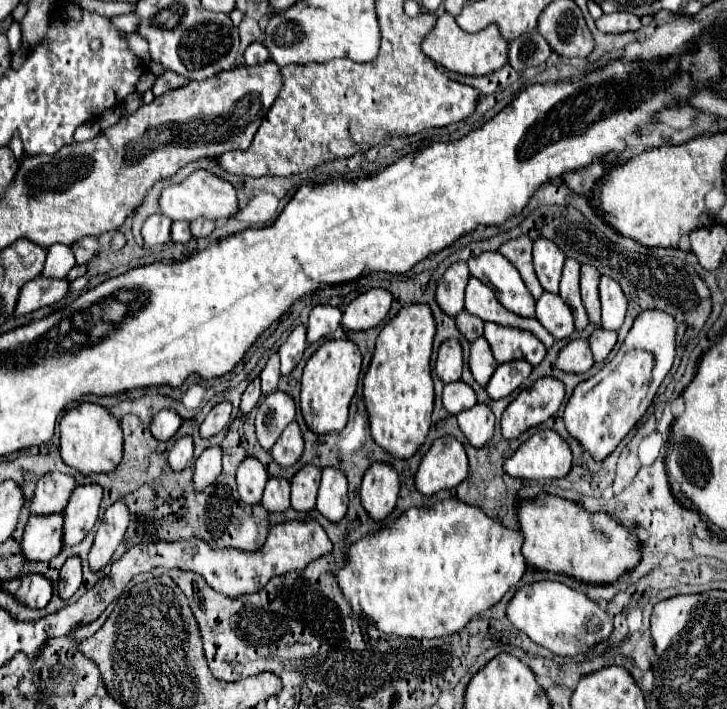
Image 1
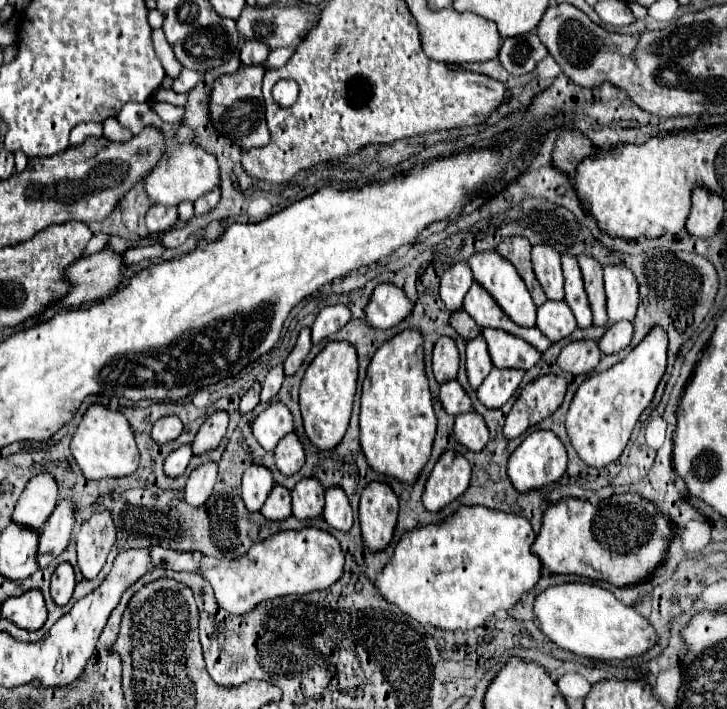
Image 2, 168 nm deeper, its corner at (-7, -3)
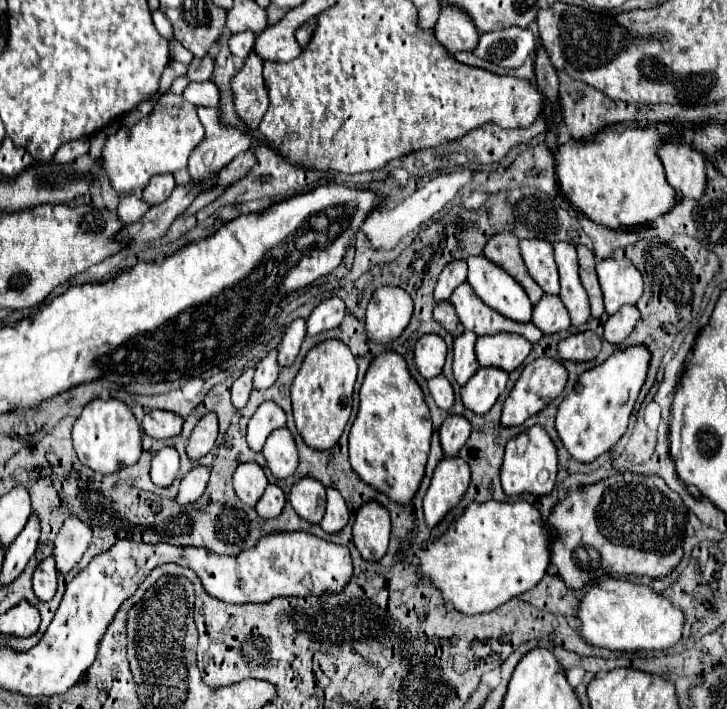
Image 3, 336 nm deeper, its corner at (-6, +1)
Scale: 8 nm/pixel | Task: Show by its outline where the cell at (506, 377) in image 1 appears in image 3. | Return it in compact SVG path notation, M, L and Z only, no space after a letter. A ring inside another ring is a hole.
M480 368L464 386L462 402L468 410L476 414L486 414L498 396L504 392L508 382L508 372L498 372L498 368Z

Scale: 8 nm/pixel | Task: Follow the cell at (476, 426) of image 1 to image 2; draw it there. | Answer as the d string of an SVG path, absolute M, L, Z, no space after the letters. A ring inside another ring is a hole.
M467 412L455 418L453 438L467 450L481 452L489 440L489 430L485 426L485 420L477 412Z

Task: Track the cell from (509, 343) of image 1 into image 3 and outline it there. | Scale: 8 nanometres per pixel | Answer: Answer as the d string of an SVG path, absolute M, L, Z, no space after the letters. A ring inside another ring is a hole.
M486 334L476 340L476 358L480 366L496 366L506 372L516 370L530 354L532 344L518 334Z

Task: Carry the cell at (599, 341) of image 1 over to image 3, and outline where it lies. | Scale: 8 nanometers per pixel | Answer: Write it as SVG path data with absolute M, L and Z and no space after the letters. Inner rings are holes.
M622 306L616 314L608 318L604 324L604 340L610 344L620 344L636 326L636 320L640 318L636 306Z

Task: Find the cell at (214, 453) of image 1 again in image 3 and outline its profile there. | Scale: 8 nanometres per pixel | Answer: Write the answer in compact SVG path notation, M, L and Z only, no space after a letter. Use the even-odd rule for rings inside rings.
M196 466L192 468L184 478L182 478L182 484L180 484L180 492L176 496L178 504L192 504L196 502L204 490L206 490L206 484L208 484L208 478L210 478L210 468L206 466Z

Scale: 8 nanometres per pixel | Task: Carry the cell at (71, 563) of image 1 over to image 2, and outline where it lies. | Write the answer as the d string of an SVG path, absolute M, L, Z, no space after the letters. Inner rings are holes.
M63 562L55 568L53 576L51 576L51 598L57 606L63 606L69 602L71 594L75 588L75 574L73 574L73 566Z

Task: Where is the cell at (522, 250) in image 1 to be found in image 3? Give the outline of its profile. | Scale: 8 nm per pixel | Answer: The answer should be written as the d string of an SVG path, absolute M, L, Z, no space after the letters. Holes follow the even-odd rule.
M512 232L496 234L488 240L488 244L484 248L484 256L490 258L492 262L496 262L498 266L502 266L526 290L530 302L536 304L544 292L542 292L542 288L538 288L538 284L534 284L534 280L530 280L530 274L526 272L526 266L522 264L518 242L520 240Z

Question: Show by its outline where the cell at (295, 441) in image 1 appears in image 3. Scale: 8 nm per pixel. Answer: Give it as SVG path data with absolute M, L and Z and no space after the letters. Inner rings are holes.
M278 428L266 440L262 454L268 462L268 468L276 478L288 478L294 474L298 466L298 450L296 442L288 428Z

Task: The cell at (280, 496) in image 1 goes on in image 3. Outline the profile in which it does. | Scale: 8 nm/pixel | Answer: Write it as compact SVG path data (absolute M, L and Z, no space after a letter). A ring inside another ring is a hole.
M268 484L260 502L256 504L256 512L262 518L276 518L282 512L284 504L286 504L286 496L284 496L282 488L278 488L276 484Z

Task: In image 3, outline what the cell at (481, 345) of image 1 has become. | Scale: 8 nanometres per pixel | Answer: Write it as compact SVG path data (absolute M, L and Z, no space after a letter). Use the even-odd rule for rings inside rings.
M466 330L462 336L454 340L454 378L460 386L466 384L470 376L480 368L476 356L474 356L474 344L476 344L476 334Z

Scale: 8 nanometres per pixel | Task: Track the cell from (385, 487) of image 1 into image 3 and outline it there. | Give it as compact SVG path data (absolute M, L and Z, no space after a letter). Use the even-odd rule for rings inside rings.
M376 500L360 506L354 522L354 544L362 558L380 560L388 550L390 540L390 512Z

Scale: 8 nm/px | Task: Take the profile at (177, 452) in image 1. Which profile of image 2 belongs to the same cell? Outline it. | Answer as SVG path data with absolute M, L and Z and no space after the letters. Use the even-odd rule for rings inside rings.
M189 444L173 450L173 452L165 458L165 462L163 462L163 472L165 472L169 478L181 476L181 474L185 472L187 464L189 464L189 458L191 458L191 446L189 446Z

